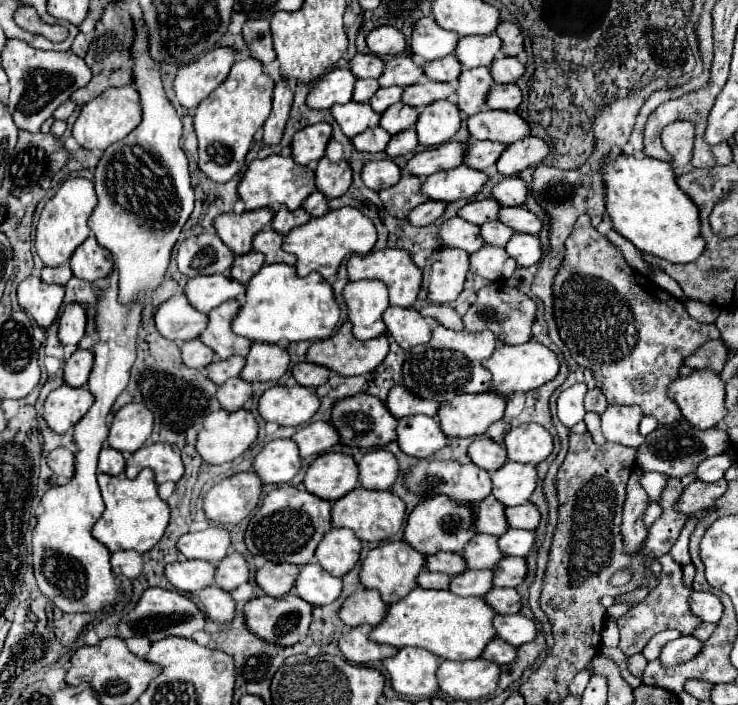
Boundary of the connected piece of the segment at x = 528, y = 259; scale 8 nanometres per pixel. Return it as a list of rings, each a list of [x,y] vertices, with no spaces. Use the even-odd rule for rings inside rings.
[[[514,234],[506,244],[506,252],[516,258],[520,266],[534,266],[542,260],[540,238],[532,234]]]

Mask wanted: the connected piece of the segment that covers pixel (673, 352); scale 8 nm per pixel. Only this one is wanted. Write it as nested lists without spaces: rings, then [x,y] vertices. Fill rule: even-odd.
[[[586,214],[578,218],[574,232],[566,240],[566,258],[554,280],[554,300],[560,338],[568,346],[574,360],[592,370],[596,376],[596,386],[602,390],[608,404],[636,404],[642,408],[644,416],[654,416],[658,426],[676,426],[682,414],[676,402],[668,398],[668,384],[680,376],[684,358],[708,342],[710,336],[714,340],[720,336],[718,328],[714,324],[704,326],[692,320],[678,298],[670,296],[638,270],[630,268],[622,252],[610,244],[606,236],[596,232]]]

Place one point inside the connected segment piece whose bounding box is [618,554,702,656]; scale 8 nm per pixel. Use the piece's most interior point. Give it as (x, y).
(666, 606)

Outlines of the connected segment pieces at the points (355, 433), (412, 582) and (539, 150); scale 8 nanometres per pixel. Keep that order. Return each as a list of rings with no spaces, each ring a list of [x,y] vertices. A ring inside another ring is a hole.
[[[356,394],[344,398],[332,408],[332,426],[340,432],[342,444],[358,446],[358,448],[384,448],[386,444],[396,440],[396,418],[388,412],[388,408],[374,396]]]
[[[404,540],[386,542],[368,552],[368,556],[362,564],[360,580],[362,580],[364,588],[378,590],[386,604],[394,604],[394,602],[400,602],[400,598],[406,598],[406,594],[410,594],[414,588],[418,588],[418,574],[424,568],[426,568],[426,556],[412,550],[412,546],[408,546],[408,542],[404,542]]]
[[[530,136],[526,140],[510,144],[496,162],[496,168],[502,176],[516,176],[530,166],[542,164],[548,158],[548,154],[550,154],[550,144],[544,138]]]

